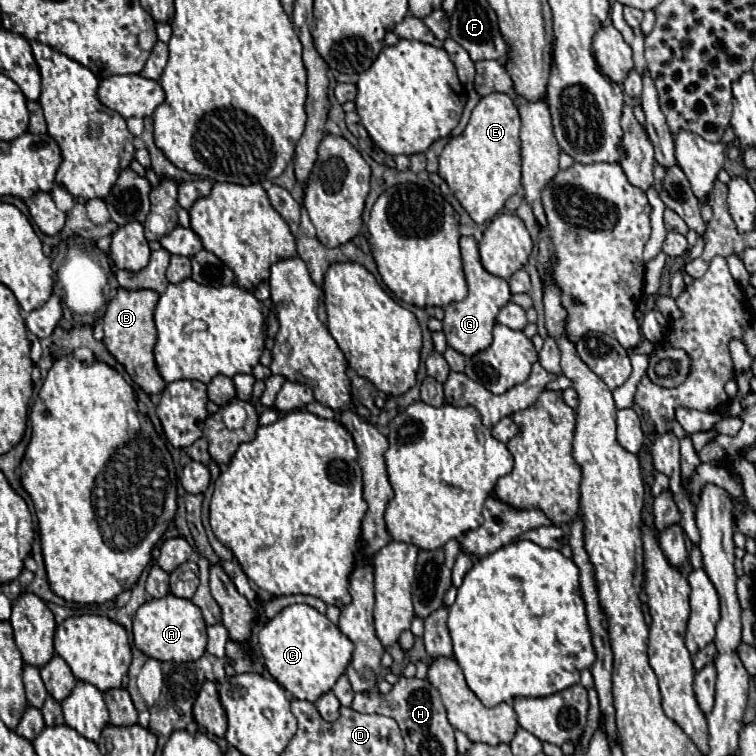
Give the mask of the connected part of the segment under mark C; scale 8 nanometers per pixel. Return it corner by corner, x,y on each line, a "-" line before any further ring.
304,603
288,605
270,619
258,631
258,645
270,675
294,699
306,701
316,701
324,691
330,691
352,657
352,643
340,635
340,629
326,615

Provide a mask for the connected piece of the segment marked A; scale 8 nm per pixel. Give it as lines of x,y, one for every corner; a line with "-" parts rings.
172,593
140,605
132,631
136,647
144,655
160,661
192,661
200,659
200,655
206,651
206,623
202,619
202,611
190,599
180,599

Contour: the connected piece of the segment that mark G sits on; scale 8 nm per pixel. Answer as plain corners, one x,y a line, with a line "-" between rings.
460,237
460,251
462,251
462,263
464,263
464,275
468,281
468,297
462,301
454,301
444,307
444,335
450,347
454,347
458,353
470,357
476,351
486,349
492,343
492,327
496,323
496,315
504,303
510,301
512,293
508,287
508,281
502,277
496,277
488,273
478,255
478,243
474,237

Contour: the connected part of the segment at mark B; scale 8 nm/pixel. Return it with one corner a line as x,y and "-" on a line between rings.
118,289
116,297
108,303
104,315
104,343
108,351
126,367
134,383
138,383
146,393
158,395
166,383
158,373
154,361
154,345
156,345
156,327
154,327
154,309
158,303
158,293
152,289

